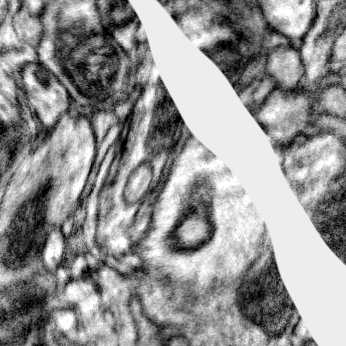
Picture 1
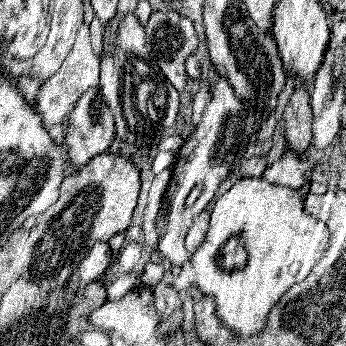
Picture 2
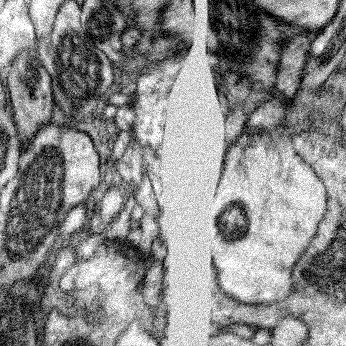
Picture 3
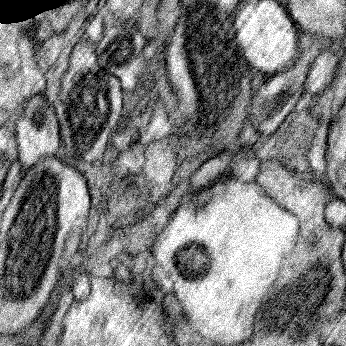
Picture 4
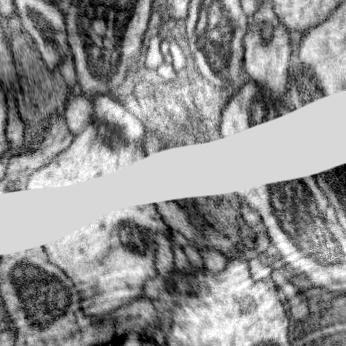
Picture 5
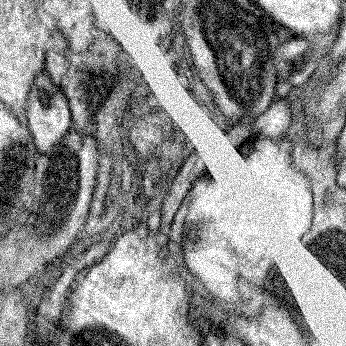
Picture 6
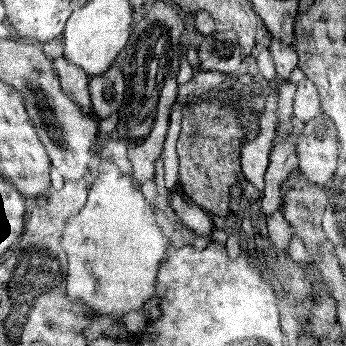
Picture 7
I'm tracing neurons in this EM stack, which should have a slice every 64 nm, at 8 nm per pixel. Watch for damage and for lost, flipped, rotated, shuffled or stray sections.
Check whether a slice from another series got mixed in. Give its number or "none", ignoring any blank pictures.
none

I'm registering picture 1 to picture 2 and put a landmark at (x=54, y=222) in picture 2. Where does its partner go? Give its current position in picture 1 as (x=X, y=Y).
(x=15, y=212)

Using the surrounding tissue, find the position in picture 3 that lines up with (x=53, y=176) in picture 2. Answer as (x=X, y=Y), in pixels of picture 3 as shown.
(x=8, y=153)

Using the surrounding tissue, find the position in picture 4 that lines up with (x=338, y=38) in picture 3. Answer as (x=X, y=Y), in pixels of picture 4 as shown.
(x=293, y=80)

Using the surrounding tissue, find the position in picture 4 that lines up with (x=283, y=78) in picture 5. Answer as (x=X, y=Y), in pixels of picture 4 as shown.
(x=23, y=159)

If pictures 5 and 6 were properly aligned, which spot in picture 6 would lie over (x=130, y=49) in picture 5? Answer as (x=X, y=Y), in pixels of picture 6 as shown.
(x=209, y=69)

